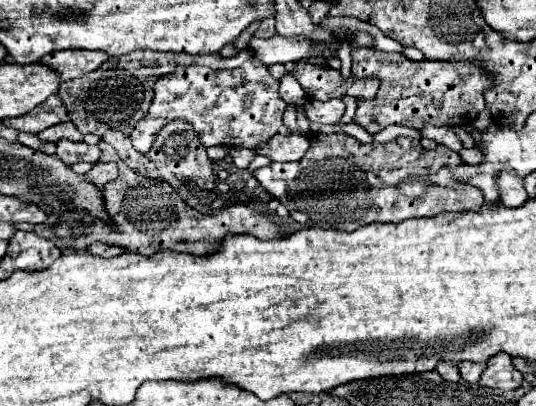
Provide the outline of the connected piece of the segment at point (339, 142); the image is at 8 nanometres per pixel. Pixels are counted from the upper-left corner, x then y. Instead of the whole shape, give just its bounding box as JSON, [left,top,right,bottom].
[253,133,483,231]

